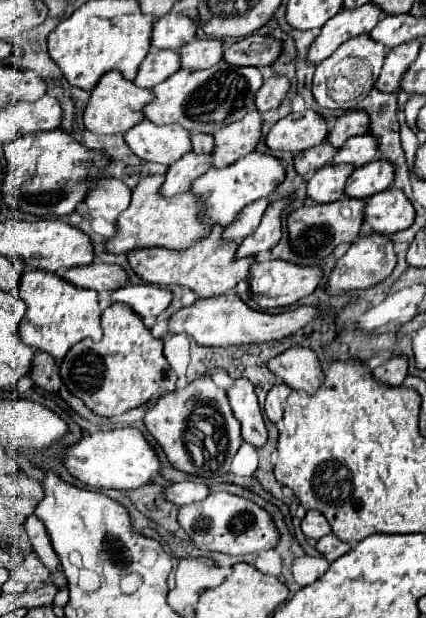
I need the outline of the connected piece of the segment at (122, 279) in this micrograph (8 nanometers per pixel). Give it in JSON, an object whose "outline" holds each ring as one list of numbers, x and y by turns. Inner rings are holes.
{"outline":[[89,263,89,265,77,267,73,271,63,271,61,275,77,287,81,285,85,289,95,289,97,293,115,291,129,283,129,277,123,267,107,265,107,263]]}

